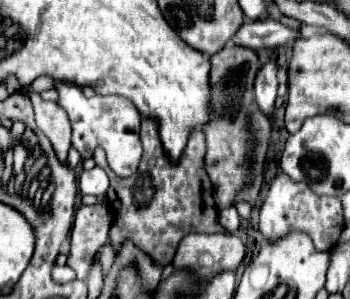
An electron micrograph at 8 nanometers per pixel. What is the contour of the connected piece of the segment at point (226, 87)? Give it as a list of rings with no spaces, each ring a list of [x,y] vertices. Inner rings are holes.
[[[226,45],[222,51],[212,55],[212,121],[202,127],[208,143],[206,151],[206,171],[214,183],[214,199],[218,209],[234,203],[238,191],[248,185],[250,169],[246,161],[246,149],[252,145],[248,141],[246,115],[254,105],[254,75],[258,71],[258,57],[252,49]]]

